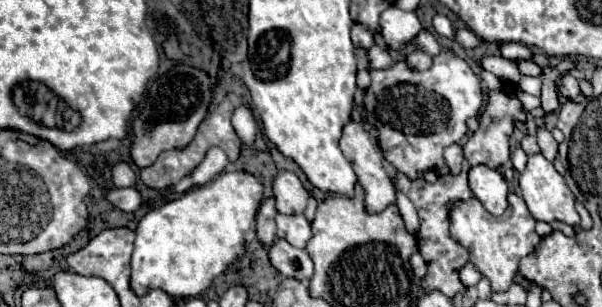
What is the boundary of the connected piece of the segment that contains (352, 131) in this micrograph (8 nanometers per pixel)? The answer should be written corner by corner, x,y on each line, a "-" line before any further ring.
349,121
343,127
343,137
341,137
341,151
345,155
347,161
351,161
357,179
365,191
365,211
367,213
381,213
385,207
395,203
395,189
391,185
389,175
383,169
383,155
379,151
379,147
373,143
367,127
359,121

